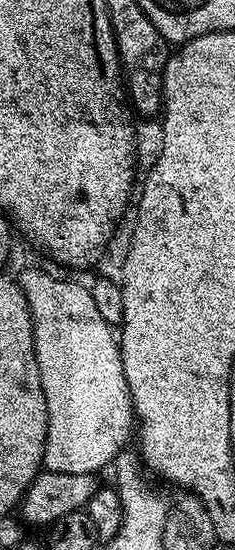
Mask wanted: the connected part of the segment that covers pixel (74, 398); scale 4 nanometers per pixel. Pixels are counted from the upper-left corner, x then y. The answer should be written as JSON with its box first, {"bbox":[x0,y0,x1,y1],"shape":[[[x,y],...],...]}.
{"bbox":[17,268,136,473],"shape":[[[29,268],[27,271],[18,272],[17,282],[23,291],[25,301],[29,305],[31,314],[31,324],[33,325],[33,341],[35,342],[35,356],[39,366],[39,376],[41,385],[45,393],[45,405],[47,406],[47,444],[43,450],[43,467],[53,473],[99,473],[103,466],[111,465],[119,451],[128,446],[127,438],[132,438],[133,424],[136,422],[135,408],[131,405],[131,394],[129,385],[125,381],[125,369],[121,369],[121,353],[119,352],[119,340],[112,324],[101,317],[97,305],[93,305],[93,297],[86,286],[79,283],[70,283],[67,279],[58,279],[55,275],[50,275],[45,269]]]}

